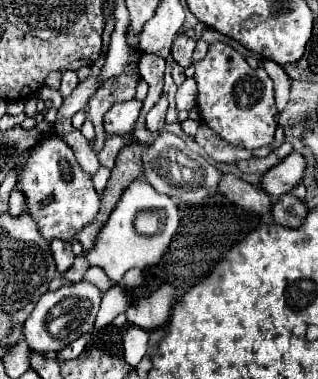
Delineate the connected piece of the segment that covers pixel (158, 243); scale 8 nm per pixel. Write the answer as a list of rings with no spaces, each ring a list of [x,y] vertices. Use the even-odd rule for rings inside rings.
[[[137,180],[133,182],[121,196],[119,204],[115,206],[113,214],[109,216],[107,224],[103,226],[103,230],[99,232],[97,236],[97,242],[95,246],[99,244],[99,240],[103,242],[103,270],[107,272],[107,276],[117,284],[123,274],[131,268],[147,268],[147,266],[153,266],[155,262],[161,260],[161,256],[165,254],[173,234],[177,232],[179,228],[179,210],[177,210],[177,204],[169,198],[169,196],[163,196],[159,194],[147,180]],[[145,210],[165,210],[165,226],[159,234],[153,234],[153,236],[143,236],[135,230],[135,218],[139,212],[145,212]]]

